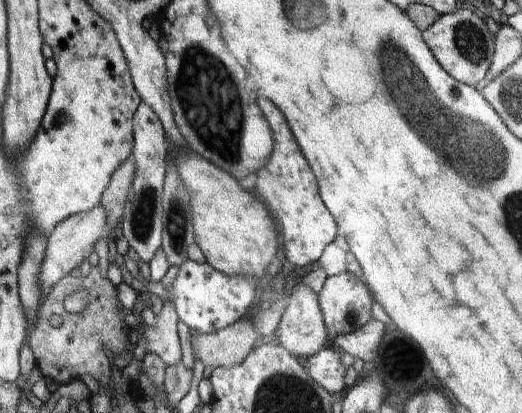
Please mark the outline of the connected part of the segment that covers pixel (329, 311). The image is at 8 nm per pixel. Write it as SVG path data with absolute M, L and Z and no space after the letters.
M348 271L328 277L324 281L324 286L318 293L318 302L330 343L337 336L361 329L369 320L373 319L371 305L375 301L372 293L363 278L358 278Z

